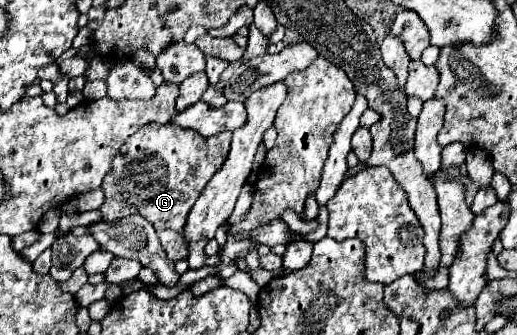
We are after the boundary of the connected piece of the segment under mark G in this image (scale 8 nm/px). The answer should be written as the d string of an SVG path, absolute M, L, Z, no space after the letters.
M148 124L148 128L140 128L114 156L112 168L102 182L104 204L100 206L100 220L120 220L122 210L140 214L156 228L168 258L174 262L186 260L188 242L184 240L184 224L188 212L208 180L212 180L224 164L230 142L232 132L204 138L190 128L176 128L174 124Z

